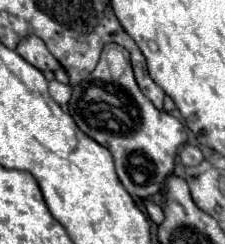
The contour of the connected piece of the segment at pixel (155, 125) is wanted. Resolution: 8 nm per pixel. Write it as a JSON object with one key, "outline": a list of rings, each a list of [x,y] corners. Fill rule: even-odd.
{"outline":[[[107,44],[103,48],[97,68],[81,84],[71,86],[73,94],[69,100],[69,114],[87,136],[91,136],[95,142],[99,142],[111,152],[117,176],[127,188],[127,192],[135,198],[151,198],[159,194],[165,176],[173,172],[177,148],[181,146],[181,142],[185,144],[187,134],[183,124],[177,118],[173,118],[167,112],[159,112],[145,98],[145,94],[139,90],[135,82],[129,60],[125,62],[125,68],[121,74],[111,72],[109,60],[107,60],[107,50],[111,48],[121,50],[125,58],[129,56],[129,52],[121,48],[119,44]],[[133,172],[143,172],[145,176],[149,176],[147,182],[145,184],[133,182],[131,178]]]}

